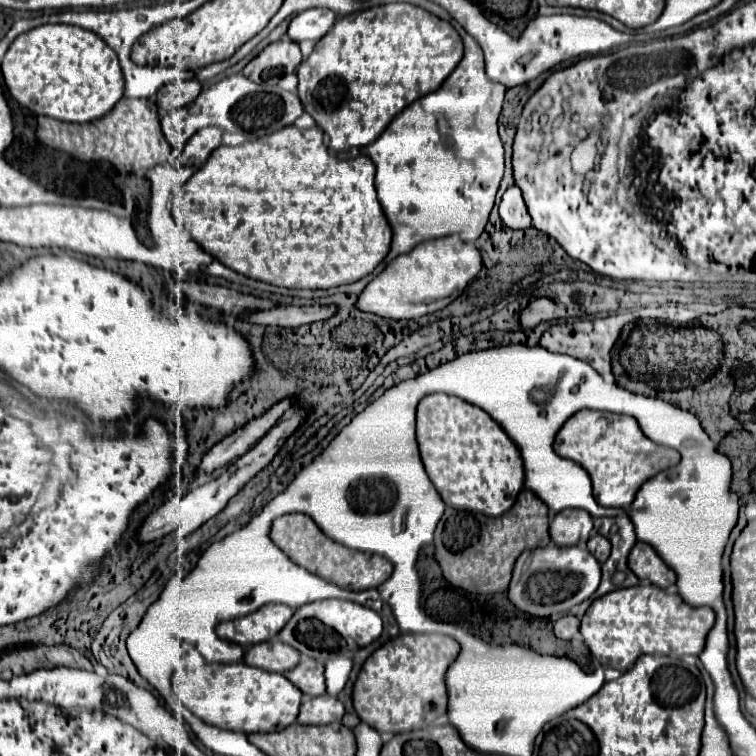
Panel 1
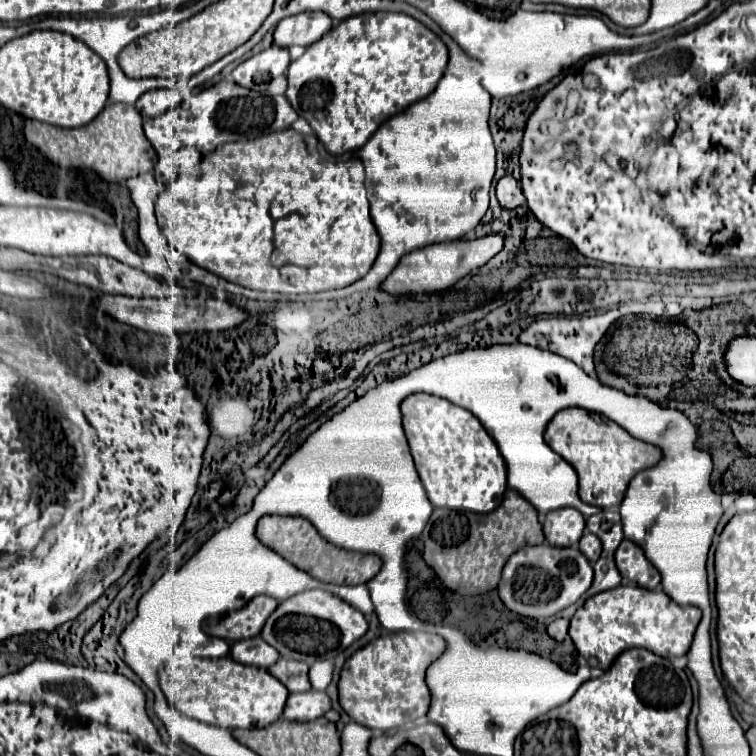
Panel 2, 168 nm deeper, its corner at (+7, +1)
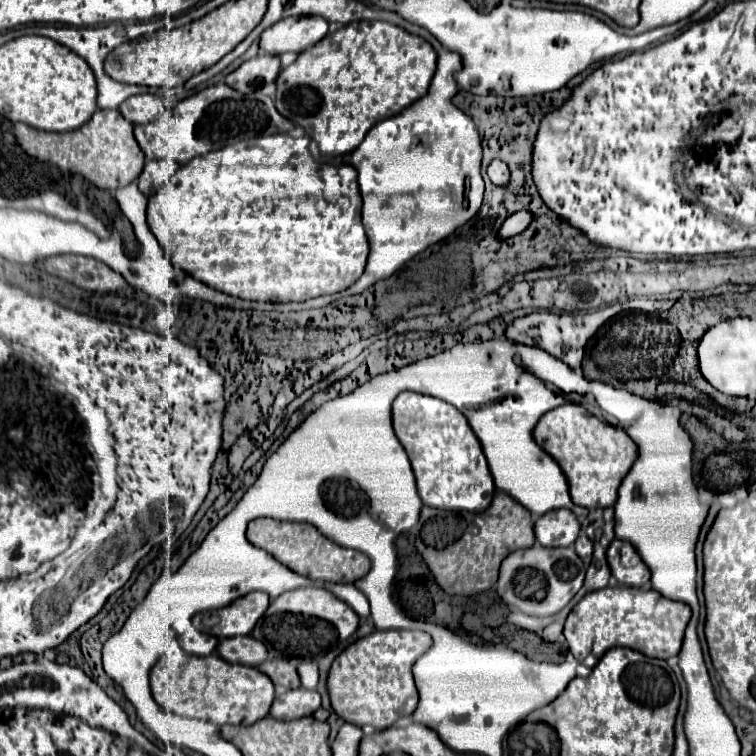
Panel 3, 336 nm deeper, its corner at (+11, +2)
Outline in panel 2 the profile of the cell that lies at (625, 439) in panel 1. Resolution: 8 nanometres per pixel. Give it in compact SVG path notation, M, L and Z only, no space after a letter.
M568 407L556 413L544 431L544 441L576 469L580 477L580 499L596 507L620 505L630 479L660 463L662 457L662 451L656 445L632 437L606 415L580 407Z

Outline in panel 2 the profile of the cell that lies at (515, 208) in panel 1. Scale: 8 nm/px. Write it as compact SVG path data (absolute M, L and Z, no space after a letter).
M506 175L506 177L502 177L498 181L498 185L496 185L496 197L498 197L500 205L504 209L508 209L508 211L514 211L514 209L518 209L518 207L522 207L526 203L524 195L520 191L518 181L514 177L510 177L510 175Z

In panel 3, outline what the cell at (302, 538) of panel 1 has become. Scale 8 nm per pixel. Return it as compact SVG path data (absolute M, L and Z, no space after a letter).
M258 518L248 524L246 532L248 540L256 546L266 550L274 556L280 564L288 566L290 570L308 576L312 580L326 580L326 582L356 582L358 578L366 576L370 570L370 560L366 554L358 550L348 550L326 536L318 536L318 530L312 524L304 522L280 522L272 518Z

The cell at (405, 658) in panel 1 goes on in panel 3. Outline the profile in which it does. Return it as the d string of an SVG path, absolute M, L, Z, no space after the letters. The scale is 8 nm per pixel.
M376 630L332 662L328 674L328 694L334 712L354 726L370 724L376 730L392 726L396 720L410 716L418 704L418 692L412 678L414 662L432 646L432 638L420 630Z

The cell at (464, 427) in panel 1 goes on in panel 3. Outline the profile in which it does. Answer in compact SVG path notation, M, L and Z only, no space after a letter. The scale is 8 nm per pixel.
M402 392L392 404L392 422L410 458L418 496L426 506L454 512L484 512L490 506L494 482L486 456L466 418L454 406L426 394Z

